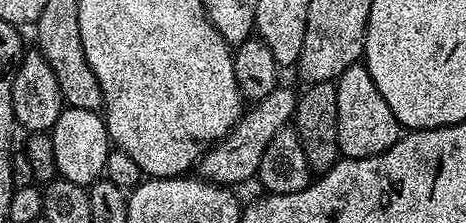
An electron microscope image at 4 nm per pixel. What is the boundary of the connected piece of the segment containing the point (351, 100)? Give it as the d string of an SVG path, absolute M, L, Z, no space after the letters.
M362 62L354 63L341 73L335 83L337 89L337 141L340 156L364 159L385 153L401 137L401 128L393 109L381 97L381 89L373 81Z

